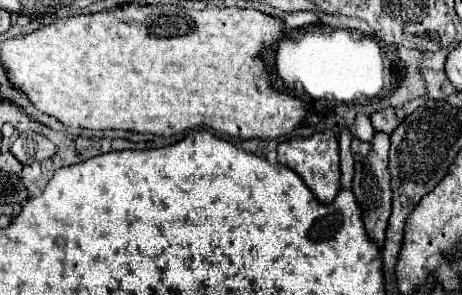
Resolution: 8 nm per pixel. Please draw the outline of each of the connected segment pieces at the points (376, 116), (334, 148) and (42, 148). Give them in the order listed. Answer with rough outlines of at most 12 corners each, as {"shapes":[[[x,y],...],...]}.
{"shapes":[[[392,107],[372,113],[374,129],[392,133],[400,125]],[[338,135],[292,137],[278,161],[294,169],[318,201],[340,189]],[[24,131],[10,151],[26,165],[52,157],[56,145]]]}

